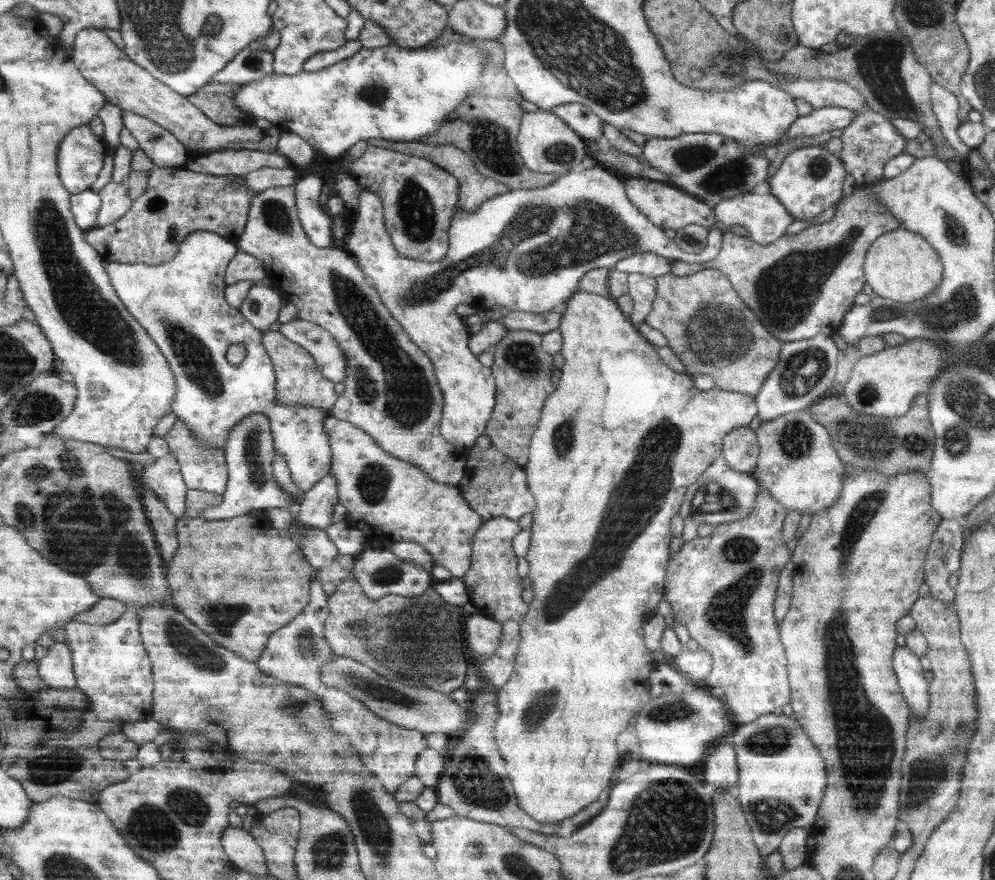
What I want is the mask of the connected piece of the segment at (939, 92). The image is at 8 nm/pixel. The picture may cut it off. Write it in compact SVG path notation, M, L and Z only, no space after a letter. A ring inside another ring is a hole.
M937 82L930 85L931 107L936 115L941 133L945 141L964 159L971 151L958 136L957 128L960 126L958 116L959 102L957 96Z

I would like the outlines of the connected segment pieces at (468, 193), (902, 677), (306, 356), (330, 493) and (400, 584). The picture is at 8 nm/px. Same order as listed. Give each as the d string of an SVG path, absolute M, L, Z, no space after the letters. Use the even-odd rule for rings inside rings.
M383 138L370 139L369 142L380 148L426 158L436 163L440 168L447 170L459 182L459 201L457 206L464 211L475 211L477 206L480 206L480 203L486 202L489 198L504 194L512 189L493 178L480 174L474 163L470 160L470 157L462 149L456 148L452 144L428 144L422 140L407 140L406 142L402 142L401 140L384 140Z
M897 645L893 652L893 669L911 710L911 718L921 721L931 706L928 692L930 680L922 669L920 659L906 645Z
M264 332L263 344L267 346L275 370L276 403L306 405L308 408L314 407L330 412L338 399L338 394L334 391L334 383L320 372L315 358L303 346L286 339L280 332Z
M331 469L313 487L305 493L302 504L296 511L301 524L311 528L326 528L332 523L334 505L339 502L337 482Z
M366 545L364 550L356 555L354 569L351 572L360 588L368 598L378 599L386 595L398 597L414 597L426 592L435 583L428 567L419 567L398 558L390 548Z

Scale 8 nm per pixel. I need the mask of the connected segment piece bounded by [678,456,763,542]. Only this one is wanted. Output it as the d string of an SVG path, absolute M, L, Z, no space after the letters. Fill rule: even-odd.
M722 456L716 458L684 494L684 500L678 511L684 521L682 539L685 542L694 540L694 537L697 536L698 525L704 522L722 524L748 516L748 513L753 509L756 495L762 493L760 484L751 474L732 470L727 460L724 460Z

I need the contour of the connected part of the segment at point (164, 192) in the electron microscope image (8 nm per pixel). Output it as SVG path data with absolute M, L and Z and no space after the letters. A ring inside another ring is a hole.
M184 166L172 168L154 168L149 172L148 184L144 194L133 200L130 210L112 224L94 226L85 231L85 241L106 261L124 264L144 263L146 265L160 265L170 261L177 253L180 244L191 232L205 230L215 232L230 242L236 243L245 231L250 199L256 192L243 184L243 178L234 174L206 174L188 170Z

